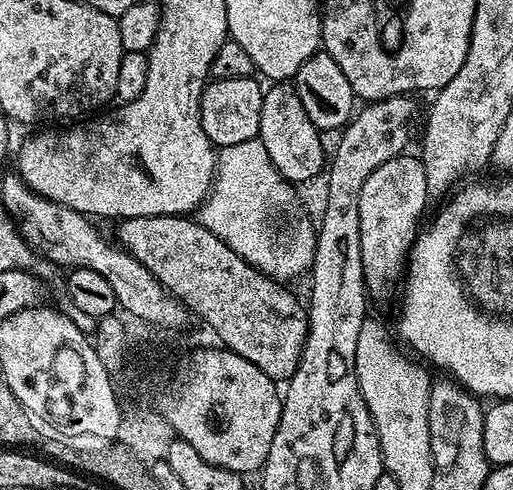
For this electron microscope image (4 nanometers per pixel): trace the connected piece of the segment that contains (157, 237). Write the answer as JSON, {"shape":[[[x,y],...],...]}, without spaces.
{"shape":[[[188,215],[133,216],[116,227],[116,243],[147,266],[165,291],[176,296],[196,319],[198,316],[224,347],[259,366],[272,380],[287,382],[293,377],[309,337],[309,314],[284,283],[252,268]]]}

